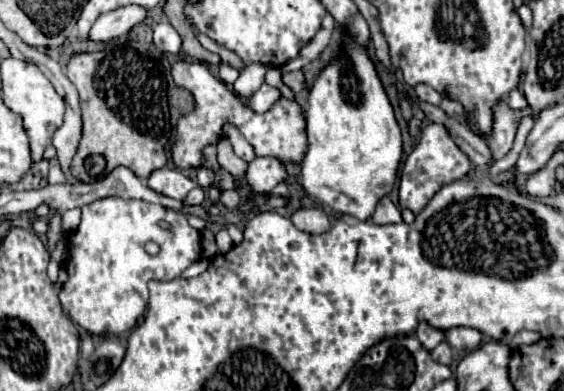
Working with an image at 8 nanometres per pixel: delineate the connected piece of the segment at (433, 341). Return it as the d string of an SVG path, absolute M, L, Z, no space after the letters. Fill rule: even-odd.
M424 321L418 325L418 329L416 329L414 335L416 335L416 339L420 339L420 343L424 343L424 347L428 347L428 351L432 351L438 343L444 341L444 333L440 329L430 327Z

